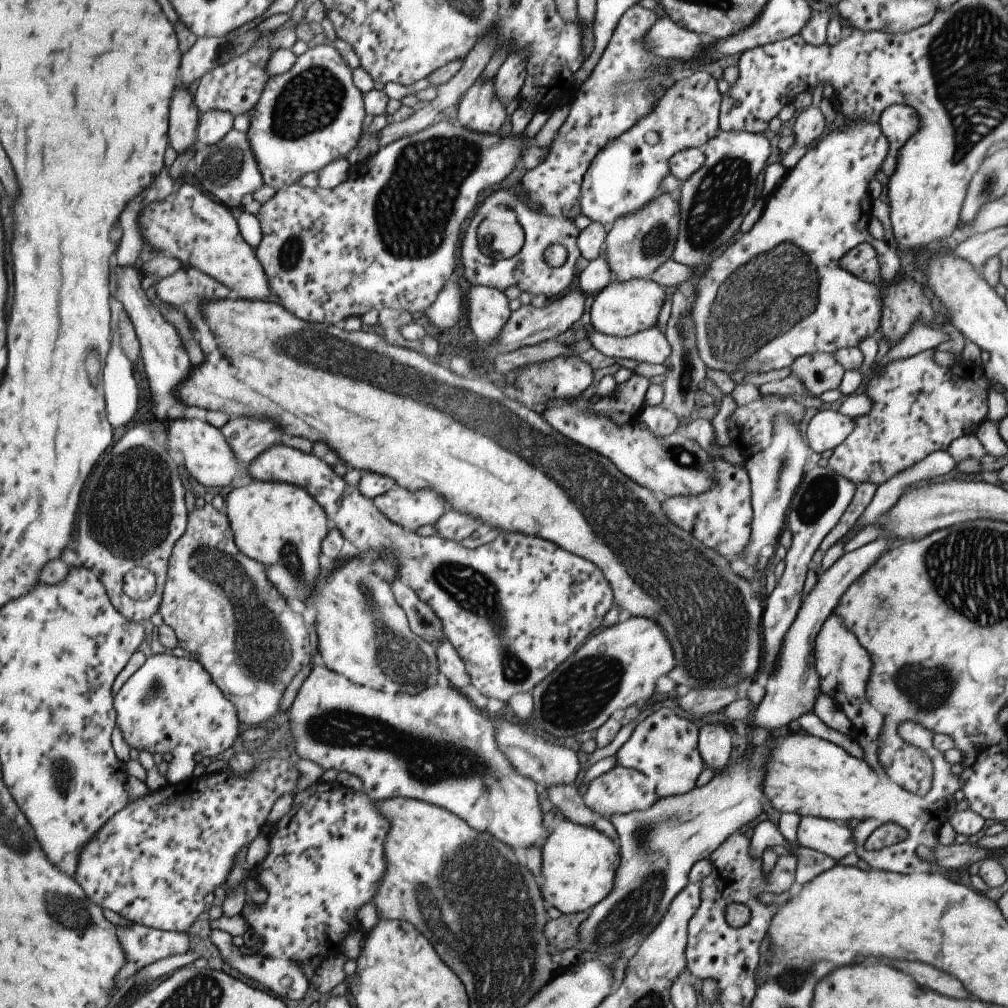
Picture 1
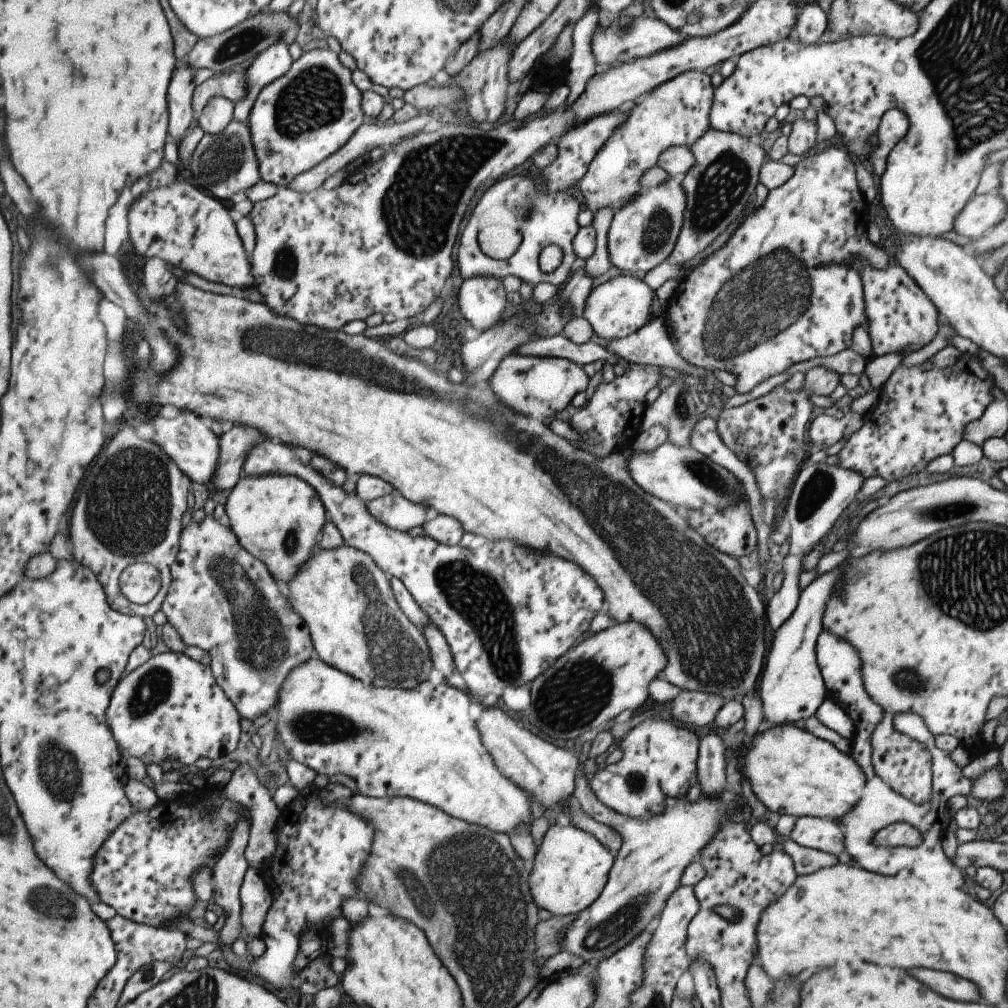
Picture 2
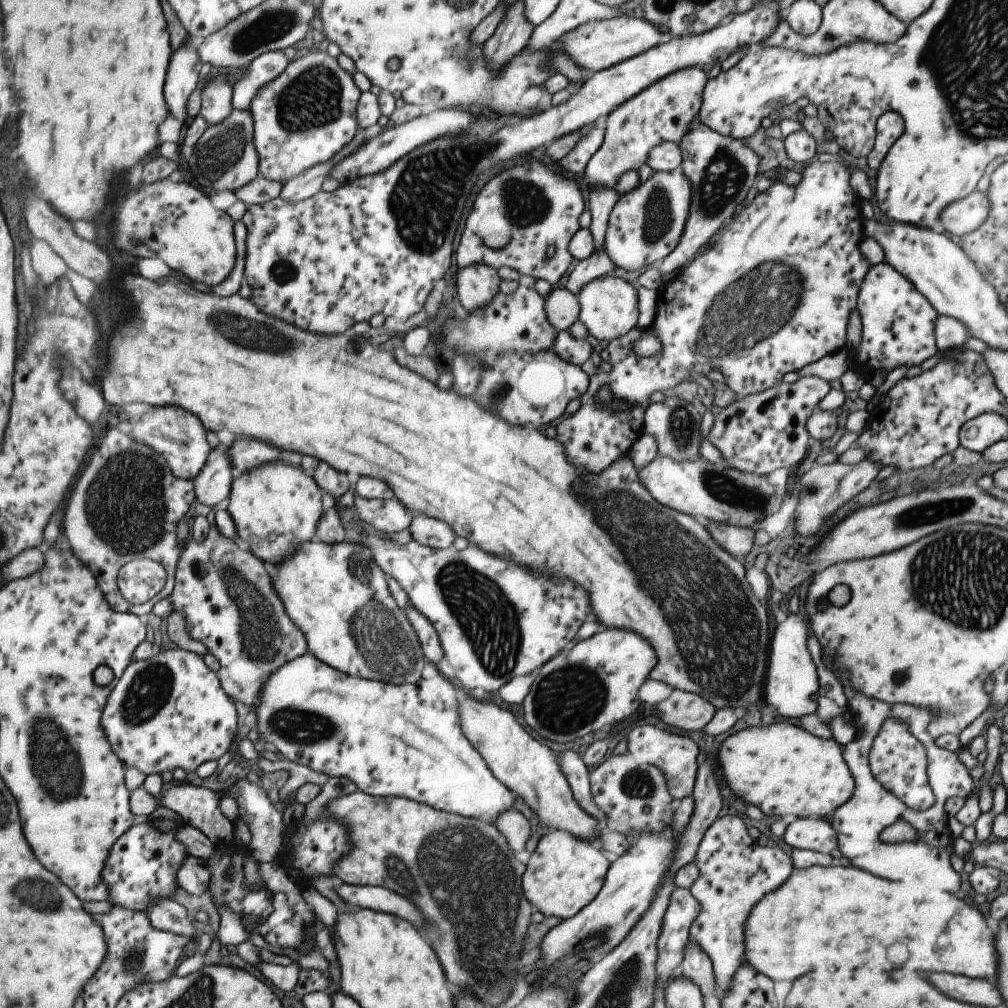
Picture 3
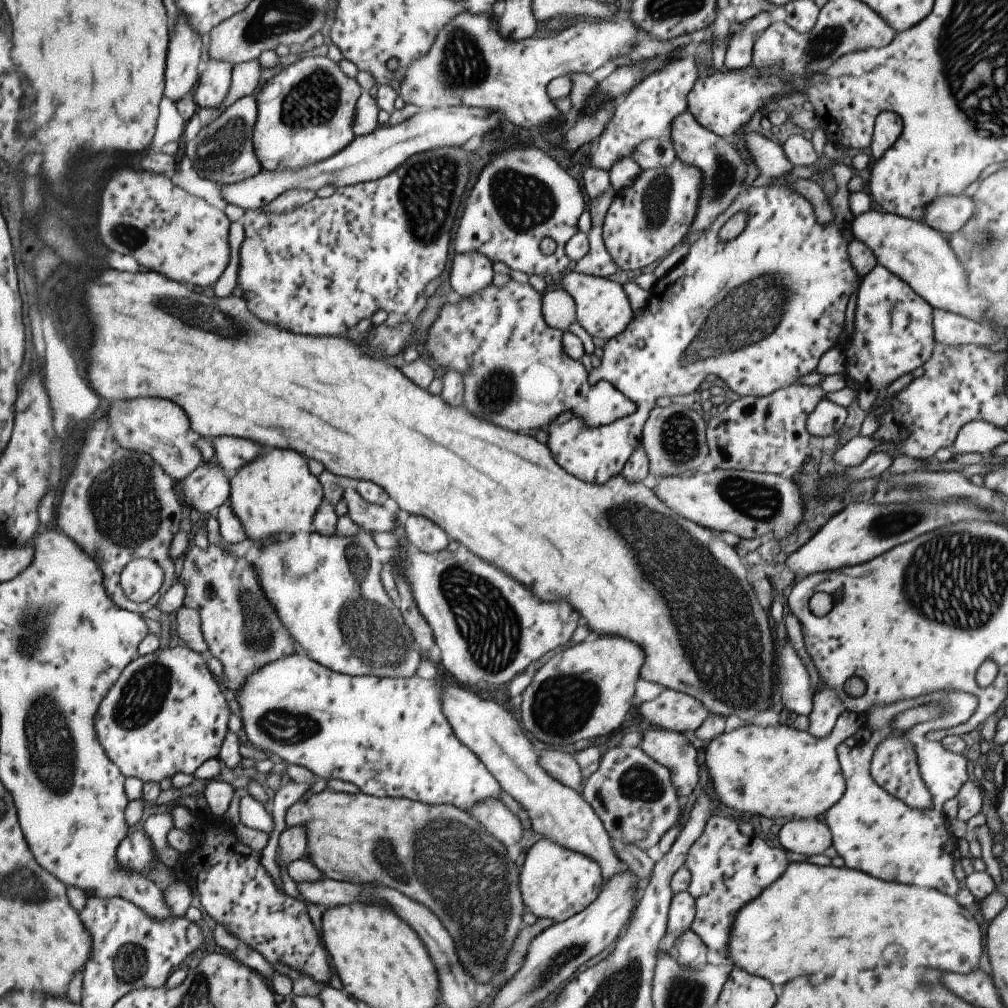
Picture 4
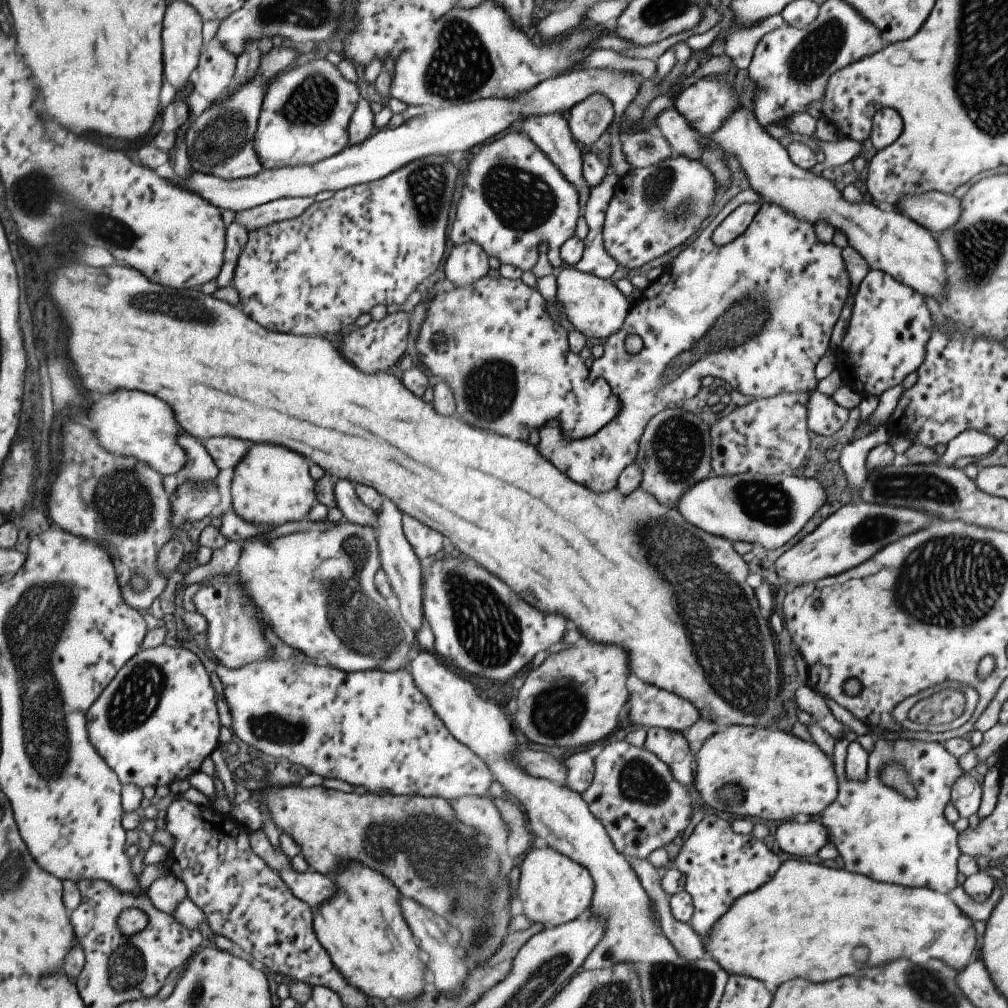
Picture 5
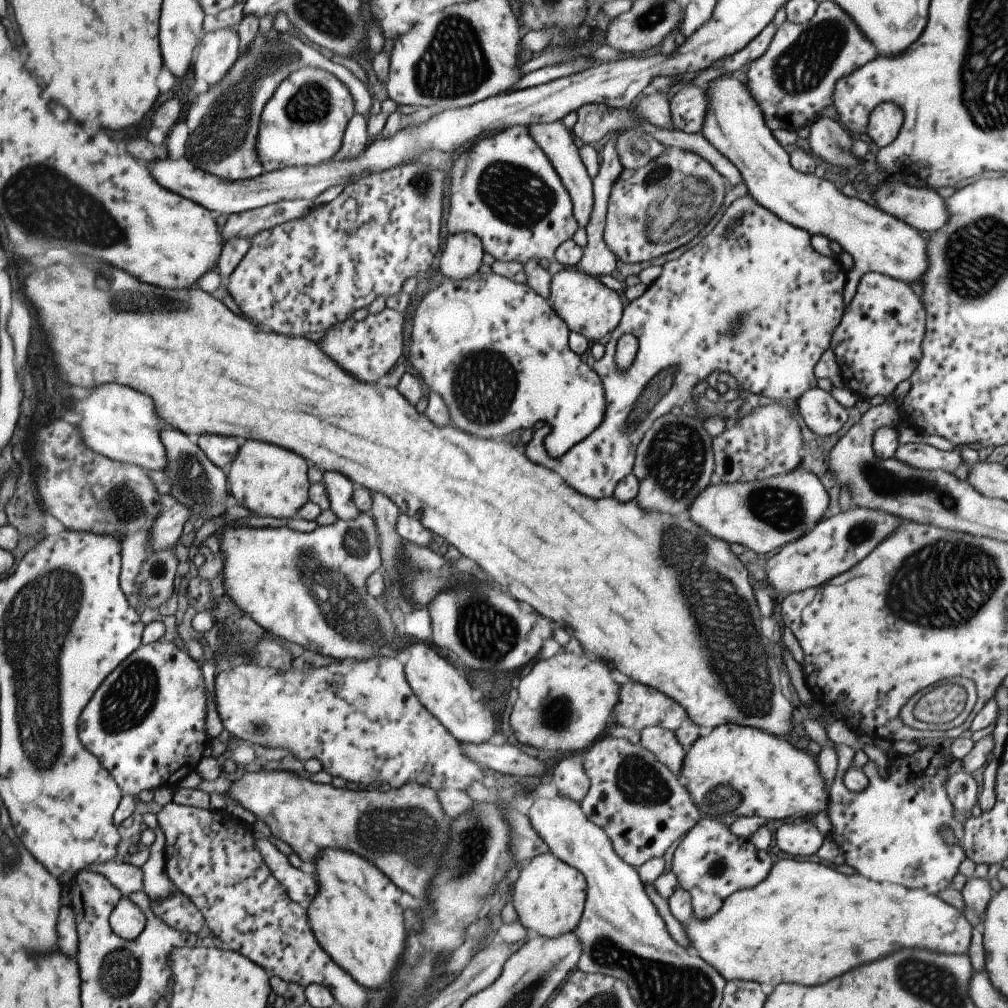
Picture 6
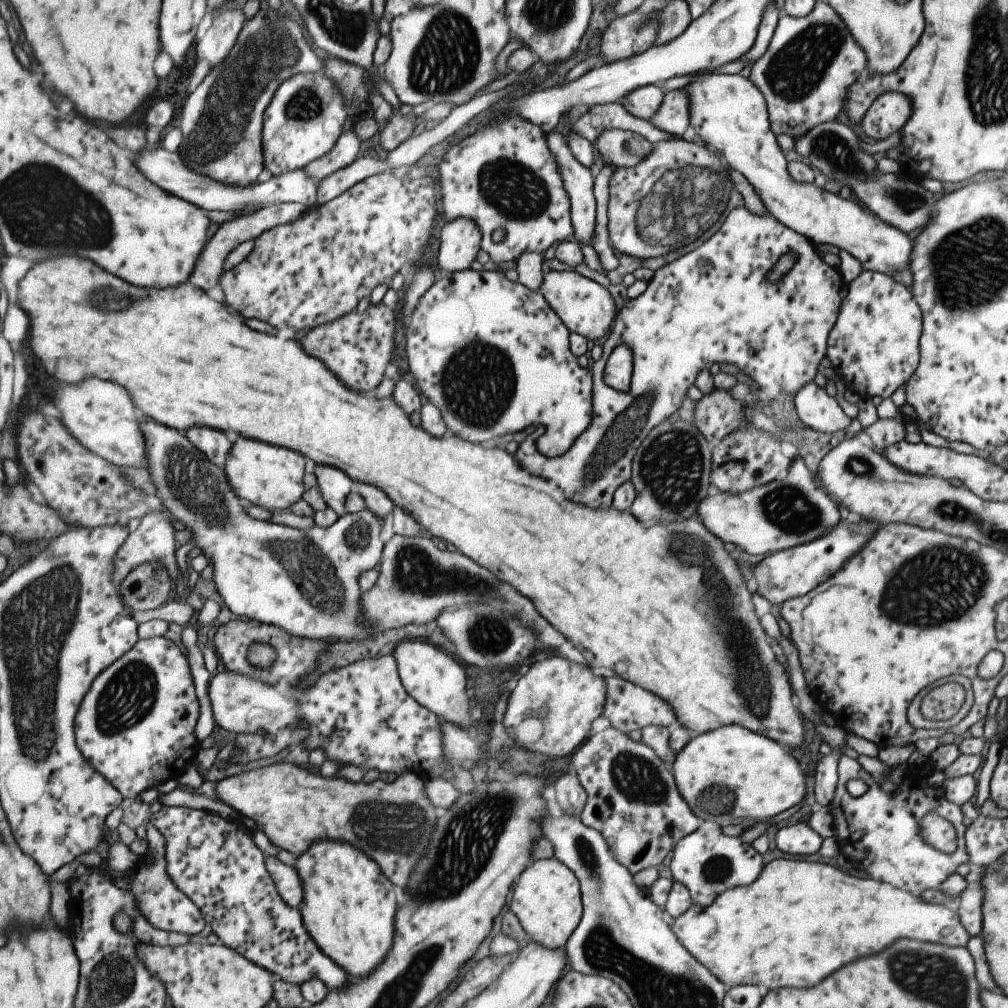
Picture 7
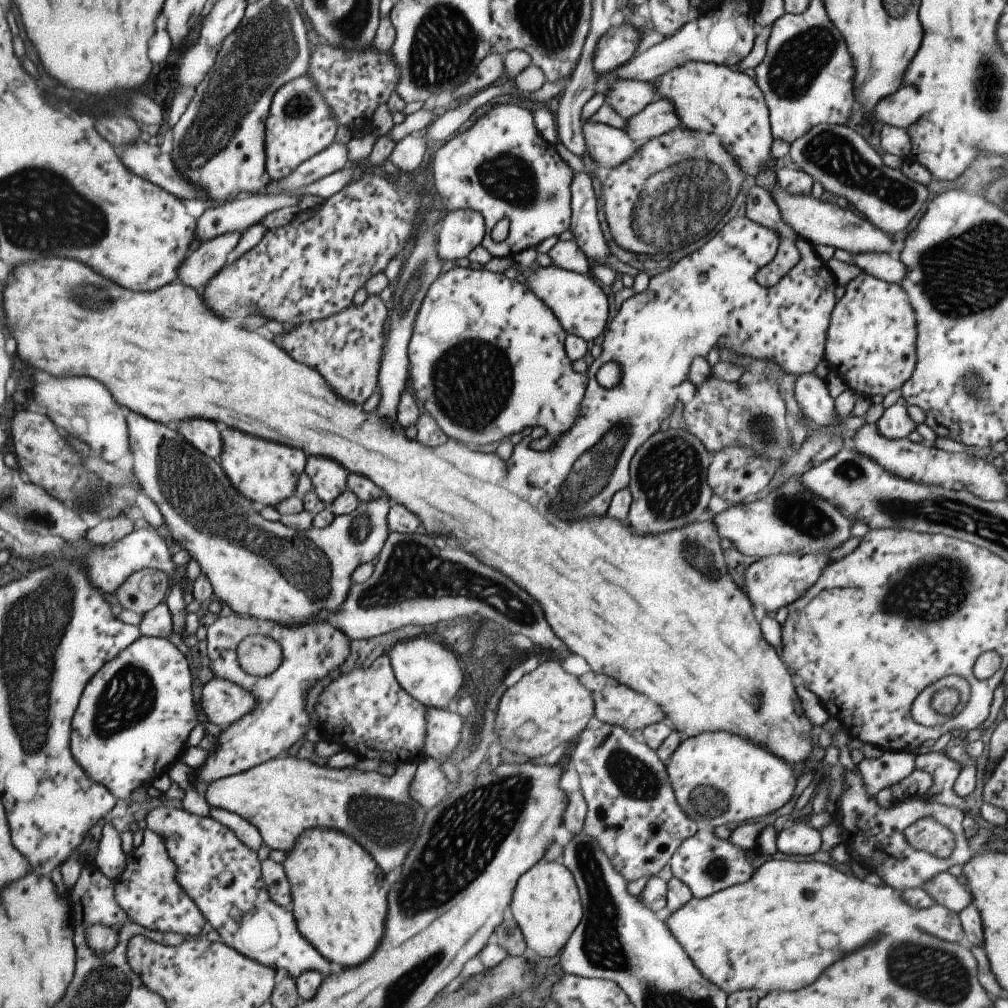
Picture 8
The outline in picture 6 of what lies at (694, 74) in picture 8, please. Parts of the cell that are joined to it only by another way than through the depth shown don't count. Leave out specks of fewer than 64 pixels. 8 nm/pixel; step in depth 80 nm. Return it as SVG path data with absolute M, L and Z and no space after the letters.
M730 74L717 77L703 86L708 99L706 100L706 119L703 119L699 133L739 171L748 190L747 194L758 205L778 216L779 220L787 221L788 225L804 230L810 236L822 236L826 242L833 240L851 256L852 268L846 273L846 283L841 294L843 307L853 297L858 278L866 272L883 273L914 288L920 286L920 278L927 268L926 240L921 238L914 228L863 200L844 196L829 181L791 168L787 152L783 151L783 147L771 135L759 105L756 105L756 100L751 96L748 88L732 78Z

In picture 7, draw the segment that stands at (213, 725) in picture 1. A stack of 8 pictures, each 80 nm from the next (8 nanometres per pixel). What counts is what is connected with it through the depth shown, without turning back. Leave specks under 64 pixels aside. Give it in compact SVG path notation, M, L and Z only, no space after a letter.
M164 637L138 638L137 642L123 656L115 659L109 667L101 671L97 678L93 680L86 692L87 700L83 700L83 708L79 708L79 716L74 716L75 720L79 720L79 728L75 728L75 732L79 732L79 736L74 738L74 740L79 740L79 752L83 752L83 756L87 756L87 760L91 760L91 764L95 764L95 770L109 781L109 784L118 789L123 799L133 799L146 788L156 787L167 779L176 780L177 776L193 762L193 756L195 756L198 747L195 735L193 735L193 726L195 726L199 714L199 705L193 692L187 659L181 655L180 648L178 643Z

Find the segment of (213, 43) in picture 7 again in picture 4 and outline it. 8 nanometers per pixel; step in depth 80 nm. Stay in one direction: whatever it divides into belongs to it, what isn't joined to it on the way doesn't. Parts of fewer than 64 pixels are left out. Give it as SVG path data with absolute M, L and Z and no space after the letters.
M211 57L203 62L194 94L194 101L199 108L213 108L223 100L229 88L232 66L224 60L215 60Z

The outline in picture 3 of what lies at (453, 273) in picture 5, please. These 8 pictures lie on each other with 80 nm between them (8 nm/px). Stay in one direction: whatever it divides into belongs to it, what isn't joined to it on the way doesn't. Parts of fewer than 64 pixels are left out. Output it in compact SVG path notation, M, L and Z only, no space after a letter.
M471 263L458 267L454 284L458 302L467 311L486 305L498 291L497 271L483 263Z

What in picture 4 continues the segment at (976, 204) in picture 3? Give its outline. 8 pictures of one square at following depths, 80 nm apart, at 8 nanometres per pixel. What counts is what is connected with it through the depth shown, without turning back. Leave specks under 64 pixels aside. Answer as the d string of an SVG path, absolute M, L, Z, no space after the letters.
M962 194L942 196L926 204L920 220L933 230L951 234L969 220L973 209L971 197Z

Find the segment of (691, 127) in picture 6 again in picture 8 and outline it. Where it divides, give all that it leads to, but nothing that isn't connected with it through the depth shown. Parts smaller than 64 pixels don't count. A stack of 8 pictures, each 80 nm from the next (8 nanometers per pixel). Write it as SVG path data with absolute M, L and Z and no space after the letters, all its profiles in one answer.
M659 98L647 104L641 112L625 119L625 124L627 124L625 134L631 136L631 140L641 142L662 136L682 126L675 108L665 98Z

